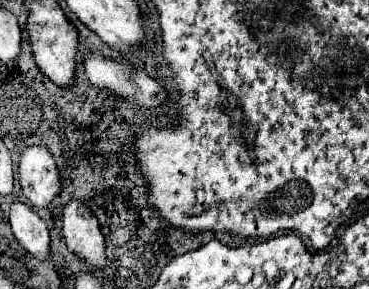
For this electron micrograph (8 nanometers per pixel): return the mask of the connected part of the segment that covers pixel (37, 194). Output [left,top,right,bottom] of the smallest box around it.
[18,147,60,207]

